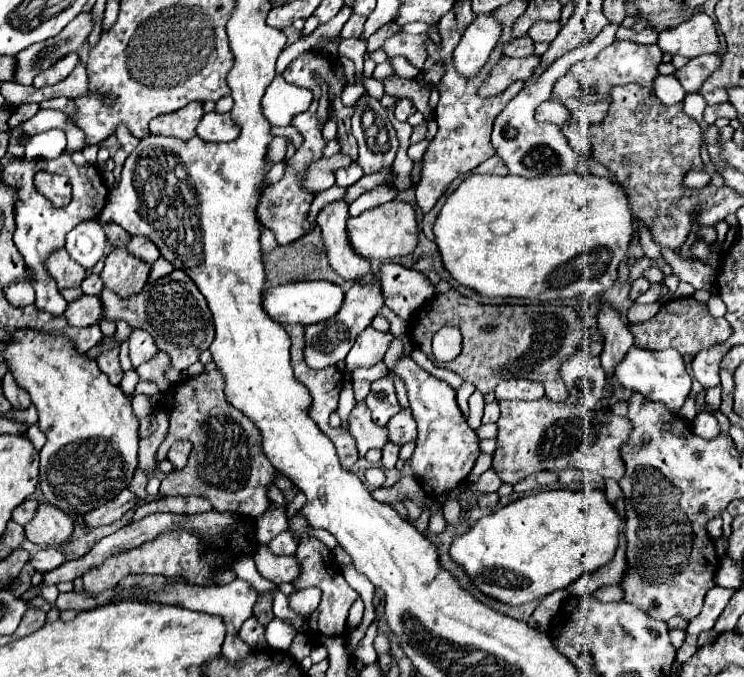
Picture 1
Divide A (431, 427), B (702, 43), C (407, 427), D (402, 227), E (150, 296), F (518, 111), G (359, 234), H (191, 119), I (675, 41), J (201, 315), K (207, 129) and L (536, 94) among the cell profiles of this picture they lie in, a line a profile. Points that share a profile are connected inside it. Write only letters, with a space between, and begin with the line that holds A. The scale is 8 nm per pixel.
A
B I
C
D G
E J
F L
H
K

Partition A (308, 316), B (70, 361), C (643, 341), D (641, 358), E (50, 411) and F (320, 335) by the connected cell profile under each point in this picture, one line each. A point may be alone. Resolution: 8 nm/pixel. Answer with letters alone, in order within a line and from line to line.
A
B E
C
D
F

